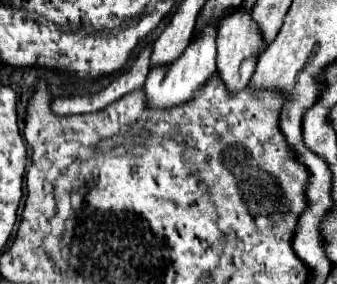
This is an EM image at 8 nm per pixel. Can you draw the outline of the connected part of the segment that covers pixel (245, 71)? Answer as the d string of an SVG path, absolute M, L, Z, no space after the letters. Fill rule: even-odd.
M240 4L240 8L232 8L224 16L224 20L220 20L218 38L216 38L218 72L230 92L236 92L250 82L250 78L256 70L256 64L260 60L260 52L264 52L264 36L260 32L256 20L252 20L250 12L246 12L246 8L242 8L242 6L244 4Z

